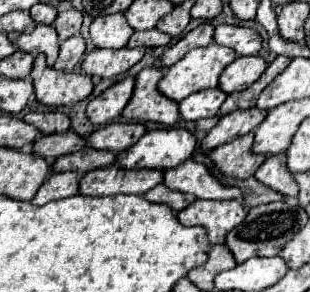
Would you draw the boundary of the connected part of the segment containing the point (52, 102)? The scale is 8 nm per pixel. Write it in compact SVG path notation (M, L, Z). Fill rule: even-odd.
M45 54L35 56L31 70L35 96L47 106L69 106L93 92L91 76L83 72L59 72L45 64Z

